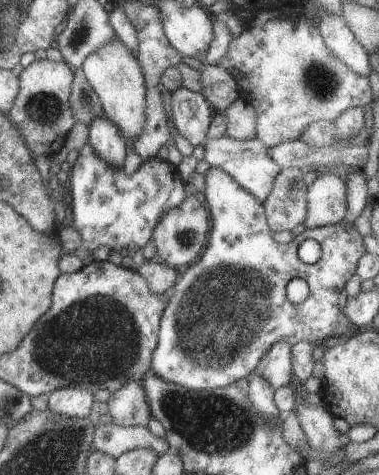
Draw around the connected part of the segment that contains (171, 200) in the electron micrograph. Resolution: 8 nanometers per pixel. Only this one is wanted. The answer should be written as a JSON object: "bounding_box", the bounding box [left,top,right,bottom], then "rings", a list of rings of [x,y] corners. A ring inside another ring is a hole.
{"bounding_box":[68,142,186,257],"rings":[[[88,142],[78,152],[78,158],[68,172],[68,176],[71,177],[72,195],[72,209],[69,211],[68,223],[77,230],[77,233],[81,234],[84,252],[92,252],[99,247],[108,247],[110,252],[115,250],[123,257],[133,257],[136,251],[143,249],[152,239],[153,229],[155,229],[157,221],[163,217],[163,213],[185,201],[186,183],[174,164],[162,161],[158,157],[142,161],[137,171],[126,175],[123,167],[115,167],[115,165],[105,163]]]}

